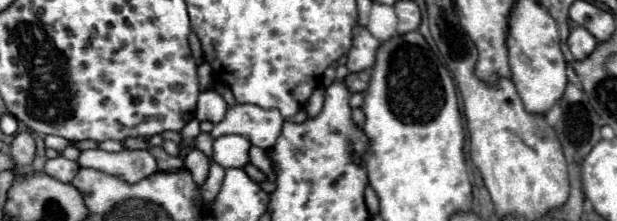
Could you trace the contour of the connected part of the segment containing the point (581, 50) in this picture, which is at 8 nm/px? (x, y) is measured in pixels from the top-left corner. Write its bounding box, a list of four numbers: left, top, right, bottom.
[566,26,596,60]

